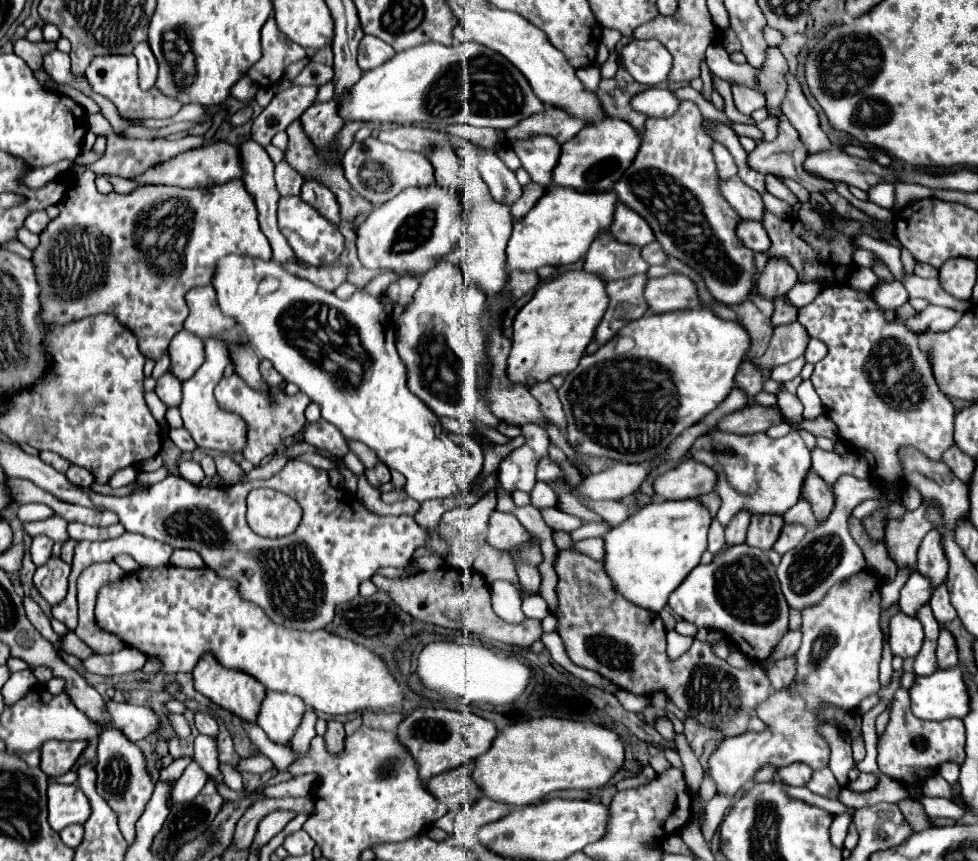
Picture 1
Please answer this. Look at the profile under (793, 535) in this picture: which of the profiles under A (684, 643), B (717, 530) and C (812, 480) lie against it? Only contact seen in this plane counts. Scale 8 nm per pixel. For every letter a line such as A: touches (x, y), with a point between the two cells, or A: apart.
A: apart
B: apart
C: apart

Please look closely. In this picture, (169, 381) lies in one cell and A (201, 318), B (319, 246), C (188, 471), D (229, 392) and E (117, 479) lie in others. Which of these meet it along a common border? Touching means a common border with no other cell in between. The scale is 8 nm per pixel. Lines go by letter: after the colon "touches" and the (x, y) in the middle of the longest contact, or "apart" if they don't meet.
A: apart
B: apart
C: apart
D: apart
E: apart

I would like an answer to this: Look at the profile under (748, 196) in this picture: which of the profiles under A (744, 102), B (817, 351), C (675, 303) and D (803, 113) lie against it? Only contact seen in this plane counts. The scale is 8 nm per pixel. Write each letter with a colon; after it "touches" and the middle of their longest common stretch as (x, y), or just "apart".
A: apart
B: apart
C: apart
D: apart

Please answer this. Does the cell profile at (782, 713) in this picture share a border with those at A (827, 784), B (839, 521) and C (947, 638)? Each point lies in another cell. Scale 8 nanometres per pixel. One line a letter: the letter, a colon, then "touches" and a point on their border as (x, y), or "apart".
A: touches (820, 769)
B: touches (832, 586)
C: apart

